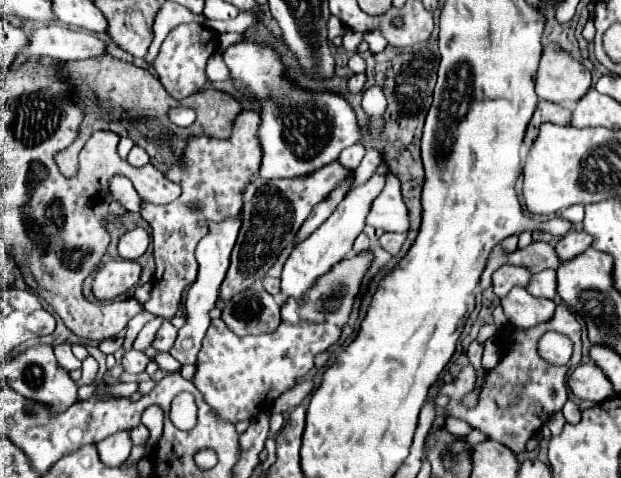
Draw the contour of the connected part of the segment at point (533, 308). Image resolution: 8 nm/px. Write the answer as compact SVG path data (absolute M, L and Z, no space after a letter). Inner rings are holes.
M514 287L506 299L502 299L502 307L506 317L514 327L522 327L524 331L546 323L554 317L556 303L550 299L534 299L524 287Z

